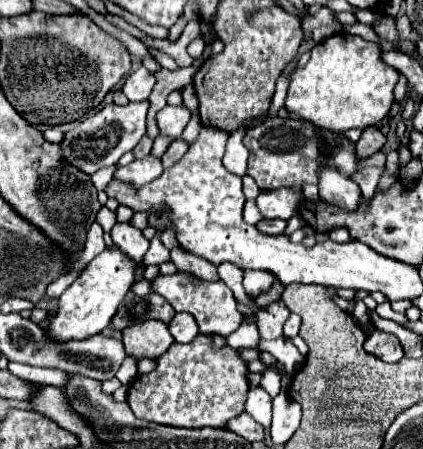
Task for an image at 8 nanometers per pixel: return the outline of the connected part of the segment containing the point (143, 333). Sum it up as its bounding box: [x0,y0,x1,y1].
[122,321,174,359]

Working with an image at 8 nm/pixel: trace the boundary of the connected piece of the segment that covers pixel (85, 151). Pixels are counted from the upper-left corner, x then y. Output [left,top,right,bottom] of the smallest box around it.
[62,103,150,175]

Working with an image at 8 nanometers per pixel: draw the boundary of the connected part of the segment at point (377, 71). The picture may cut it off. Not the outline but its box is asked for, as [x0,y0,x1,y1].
[286,31,400,131]

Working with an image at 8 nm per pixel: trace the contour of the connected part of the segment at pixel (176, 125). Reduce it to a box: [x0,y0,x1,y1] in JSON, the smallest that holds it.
[156,105,192,139]

